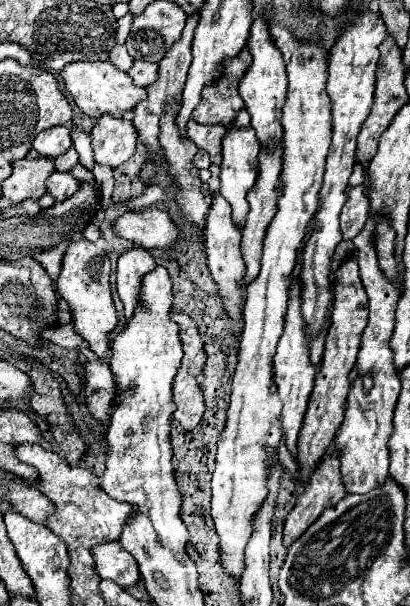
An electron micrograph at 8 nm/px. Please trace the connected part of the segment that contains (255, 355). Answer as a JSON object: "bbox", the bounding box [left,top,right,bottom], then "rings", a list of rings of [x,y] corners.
{"bbox":[211,26,331,578],"rings":[[[283,26],[271,28],[273,40],[277,40],[277,48],[283,54],[283,60],[287,64],[289,72],[289,92],[287,102],[283,106],[283,118],[281,124],[285,128],[283,134],[283,170],[279,176],[279,198],[277,198],[277,212],[267,228],[265,242],[263,242],[263,258],[261,258],[261,272],[259,276],[247,286],[245,290],[245,306],[243,306],[243,334],[241,334],[241,346],[239,346],[239,362],[233,376],[233,392],[231,392],[231,404],[227,410],[227,426],[219,438],[217,444],[217,460],[215,460],[215,472],[213,472],[213,500],[211,500],[211,516],[215,522],[215,528],[219,532],[219,552],[221,562],[227,574],[241,578],[243,570],[243,550],[251,536],[251,522],[253,514],[261,506],[261,502],[267,496],[267,474],[269,474],[269,458],[265,448],[277,450],[281,442],[281,424],[279,424],[279,412],[281,412],[281,400],[277,396],[277,386],[273,380],[273,356],[277,348],[277,340],[281,332],[285,332],[285,314],[289,306],[289,292],[293,286],[293,270],[299,258],[299,250],[303,246],[307,226],[313,220],[317,212],[317,196],[325,172],[325,158],[331,144],[331,100],[325,92],[327,86],[327,56],[325,50],[319,44],[299,44],[289,30]]]}

